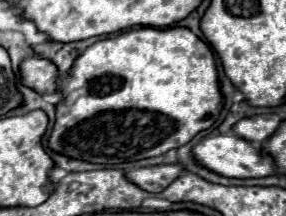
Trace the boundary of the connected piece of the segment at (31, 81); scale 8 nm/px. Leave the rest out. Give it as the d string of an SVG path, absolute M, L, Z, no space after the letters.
M29 56L19 66L21 84L33 88L37 94L51 94L57 90L57 66L49 60Z

